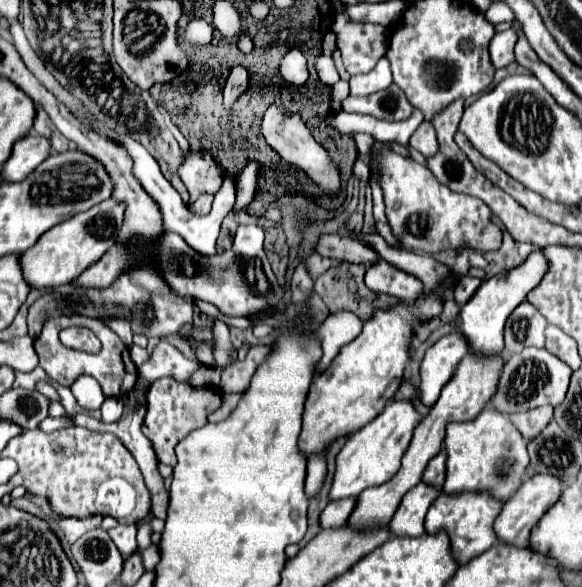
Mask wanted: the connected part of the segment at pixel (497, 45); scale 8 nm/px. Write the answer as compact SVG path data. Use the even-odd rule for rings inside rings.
M503 22L495 26L495 30L497 33L499 32L499 34L495 34L495 38L491 40L491 46L489 46L491 60L493 60L495 68L503 68L503 66L507 66L509 62L515 60L513 48L515 48L519 36L517 36L517 32L511 28L512 24L512 22Z

